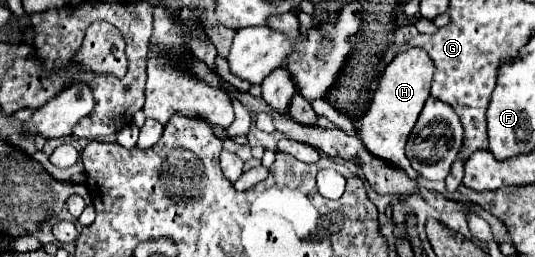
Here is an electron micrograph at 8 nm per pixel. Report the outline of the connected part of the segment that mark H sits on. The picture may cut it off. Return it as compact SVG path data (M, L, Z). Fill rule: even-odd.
M410 47L408 51L398 53L386 67L386 71L378 83L378 89L372 97L370 107L364 111L360 121L356 121L356 127L360 133L358 137L362 139L362 143L366 147L370 147L370 151L374 155L378 155L380 159L386 159L386 161L396 163L398 167L406 169L406 173L411 179L418 178L419 174L406 159L404 145L408 141L408 135L410 135L426 99L430 97L432 75L434 75L434 63L422 47Z

